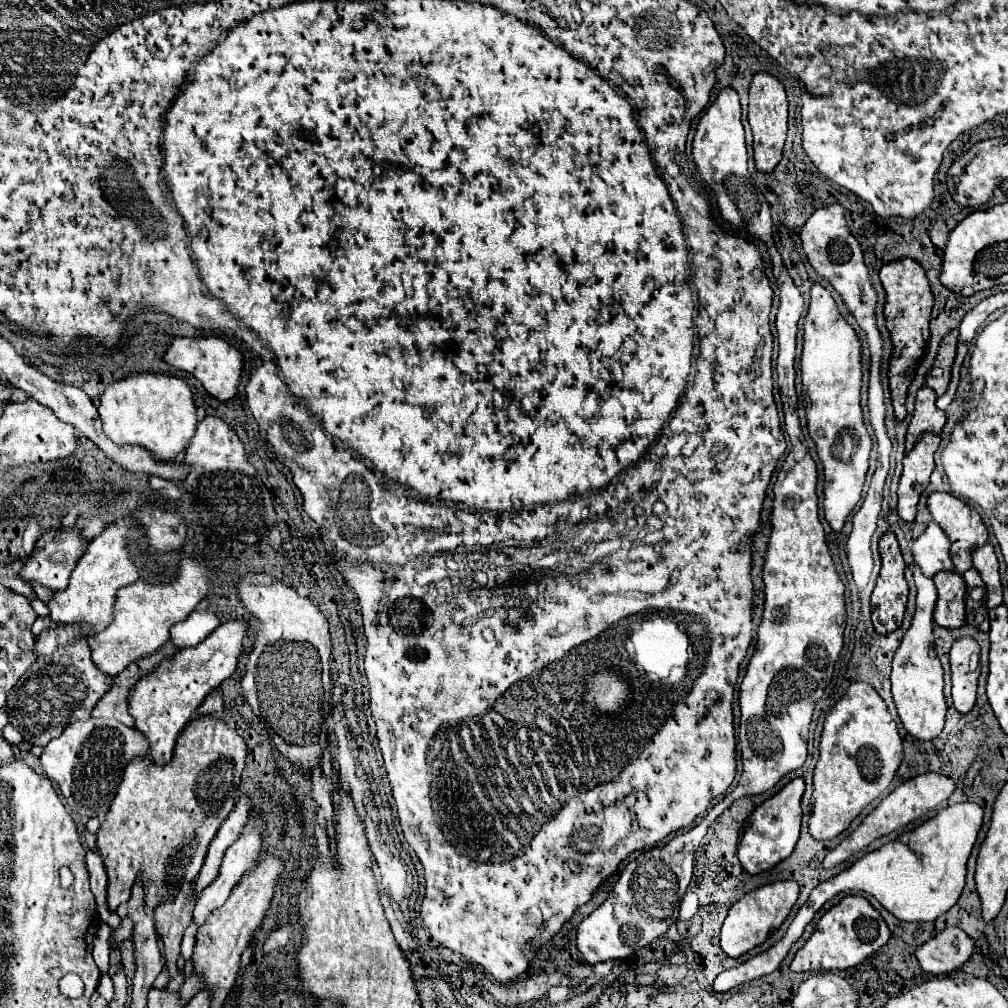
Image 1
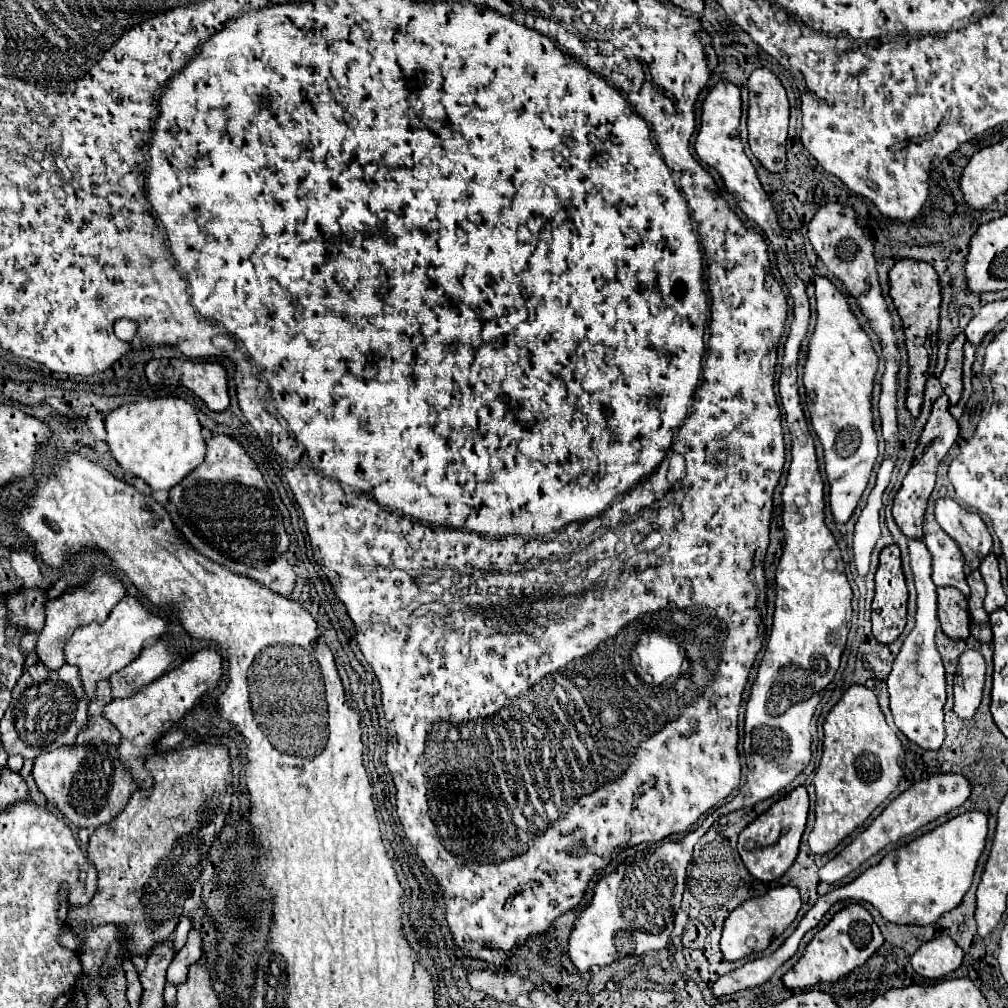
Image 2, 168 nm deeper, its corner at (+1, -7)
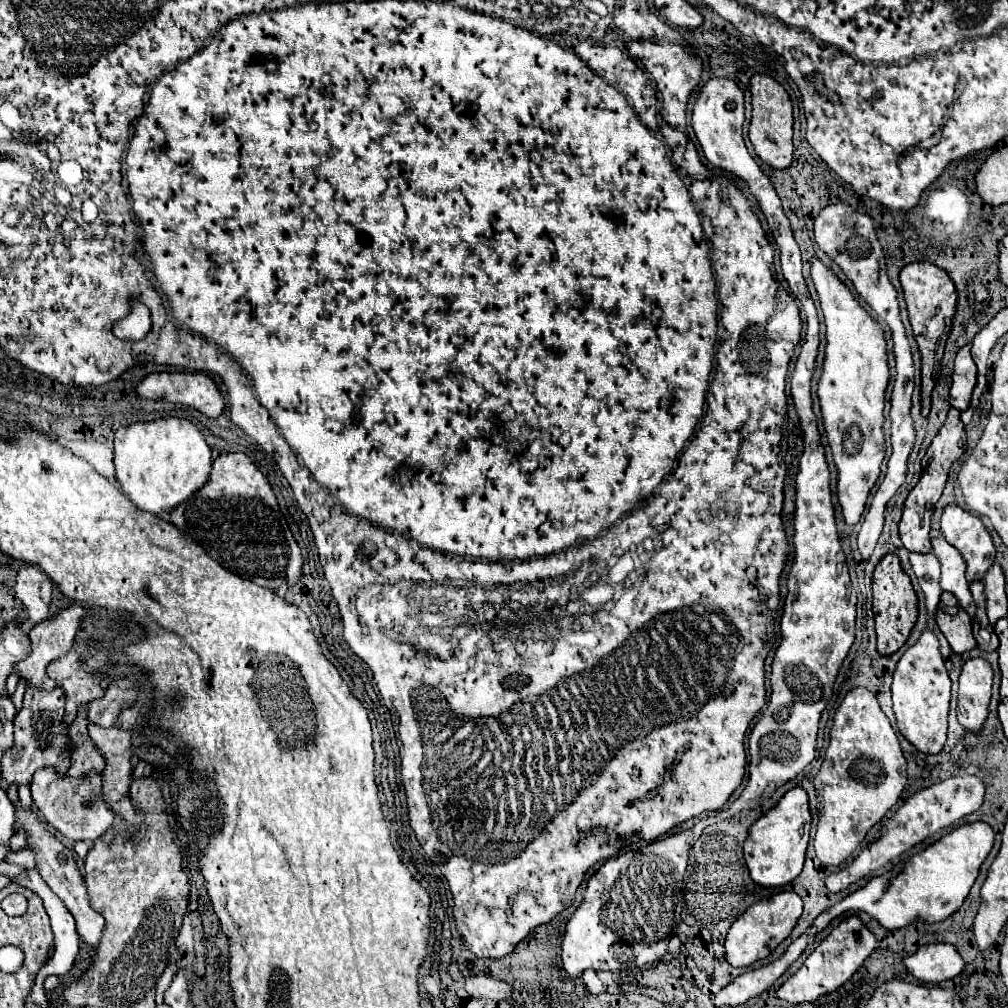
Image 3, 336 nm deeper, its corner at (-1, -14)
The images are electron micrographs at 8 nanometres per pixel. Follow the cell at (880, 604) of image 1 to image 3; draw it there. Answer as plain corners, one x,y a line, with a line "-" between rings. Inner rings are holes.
885,555
873,573
873,613
877,629
877,651
881,655
895,653
909,637
917,621
917,595
907,573
899,565
897,555

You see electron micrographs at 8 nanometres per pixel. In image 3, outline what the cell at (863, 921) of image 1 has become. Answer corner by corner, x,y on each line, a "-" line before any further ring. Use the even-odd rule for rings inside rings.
855,915
847,917
841,921
815,949
813,953
805,959
803,967
789,977
779,989
777,997
787,1001
787,1003
803,1003
803,1001
815,1001
819,995
831,993
837,987
841,987
845,981
853,977
853,973
863,965
863,961
877,949
877,939
875,935
863,925
863,921

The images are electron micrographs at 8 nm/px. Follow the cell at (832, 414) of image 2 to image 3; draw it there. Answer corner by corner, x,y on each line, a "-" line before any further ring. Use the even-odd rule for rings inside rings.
811,261
811,277
821,301
827,325
823,373
817,385
825,435
837,465
837,499
847,525
855,525
865,511
867,495
877,483
885,459
883,403
889,383
887,343
883,329
855,301
851,291
819,261

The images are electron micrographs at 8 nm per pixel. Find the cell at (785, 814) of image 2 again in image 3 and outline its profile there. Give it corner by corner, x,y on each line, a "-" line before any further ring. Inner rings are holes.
801,787
787,791
771,811
767,811
761,819
757,819
751,825
749,835
745,839
745,863
751,877
759,885
781,887
793,881
801,873
809,841
809,825
811,825
811,813
807,803
807,793

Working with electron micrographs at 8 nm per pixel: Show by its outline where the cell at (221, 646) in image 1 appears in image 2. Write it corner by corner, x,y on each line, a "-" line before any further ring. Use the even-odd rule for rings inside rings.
203,648
187,658
179,668
163,674
159,680
147,684
141,692
131,698
113,700
103,708
103,716
121,732
119,740
119,760
123,760
123,768
127,768
135,780
135,786
143,792
151,790
151,774
145,770
145,758
153,752
157,738
163,734
163,724
167,720
177,722
181,720
197,702
199,698
213,690
221,680
221,656
213,648

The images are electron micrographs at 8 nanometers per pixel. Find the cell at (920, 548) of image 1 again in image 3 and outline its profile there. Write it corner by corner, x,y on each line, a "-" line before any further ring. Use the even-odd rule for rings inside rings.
943,535
931,539
933,543
933,555
939,559
941,563
941,589
949,591
957,597
959,605
973,617
975,615
975,603
969,591
969,581
965,579
965,559
961,557
961,553
949,545

